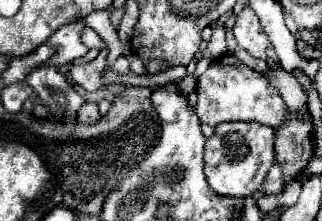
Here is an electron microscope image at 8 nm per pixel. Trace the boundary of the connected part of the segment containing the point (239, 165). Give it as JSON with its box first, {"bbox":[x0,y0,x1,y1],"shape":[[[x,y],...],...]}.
{"bbox":[204,123,274,197],"shape":[[[220,123],[214,135],[206,139],[204,173],[218,195],[250,197],[262,185],[268,169],[274,165],[274,129],[260,123]]]}

